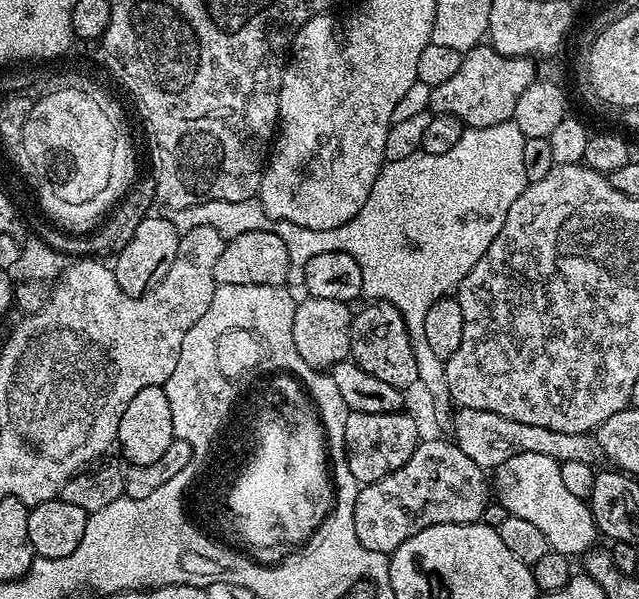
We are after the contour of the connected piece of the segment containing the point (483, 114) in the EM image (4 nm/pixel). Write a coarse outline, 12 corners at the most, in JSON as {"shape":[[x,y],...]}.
{"shape":[[472,46],[428,108],[468,128],[511,120],[537,61]]}

